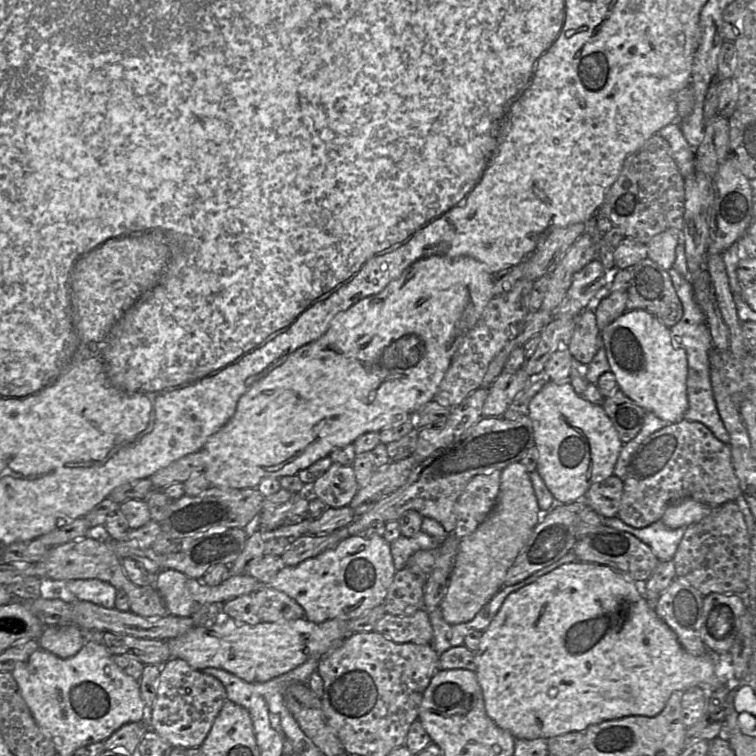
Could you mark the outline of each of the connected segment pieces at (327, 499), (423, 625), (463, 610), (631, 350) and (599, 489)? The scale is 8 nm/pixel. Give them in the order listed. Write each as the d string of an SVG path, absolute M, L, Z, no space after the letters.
M333 463L311 486L312 496L319 498L329 508L341 508L349 506L355 496L359 485L356 481L352 466L343 466Z
M424 609L405 617L385 614L375 624L373 631L397 644L430 645L433 640L429 614Z
M520 461L504 468L492 511L472 534L459 541L448 588L439 604L445 622L455 625L471 621L504 586L508 569L527 543L542 513L527 468Z
M627 310L602 331L602 340L610 364L610 371L615 375L620 390L626 396L647 412L653 412L669 424L684 419L688 409L687 353L675 339L669 327L644 310Z
M612 475L593 483L583 500L601 517L615 517L618 515L622 495L623 481L620 477Z

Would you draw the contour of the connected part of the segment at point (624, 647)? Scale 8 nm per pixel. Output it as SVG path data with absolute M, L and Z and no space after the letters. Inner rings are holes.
M576 561L563 564L508 595L489 626L483 631L479 648L474 654L477 667L475 673L482 690L486 713L498 727L510 732L516 739L548 739L569 732L585 731L589 726L626 716L654 717L664 709L674 691L685 692L692 687L715 691L723 686L715 675L716 663L719 661L718 653L707 652L695 656L685 651L674 631L657 615L656 610L648 605L643 597L642 583L632 581L610 566L593 562Z

